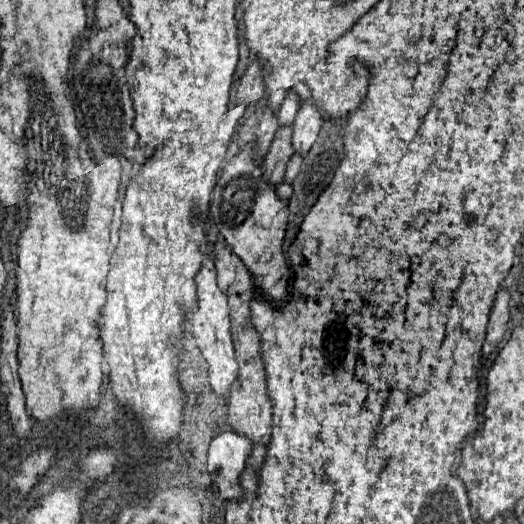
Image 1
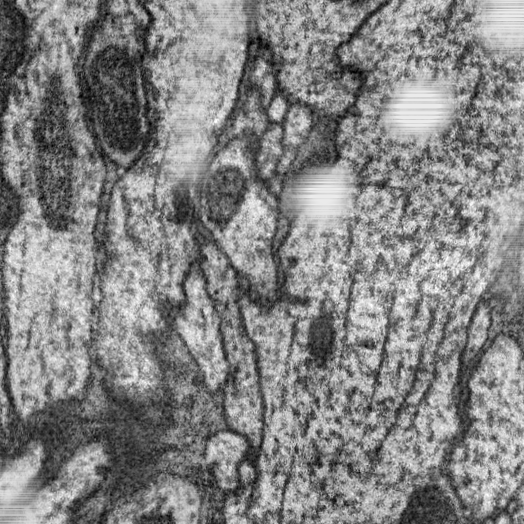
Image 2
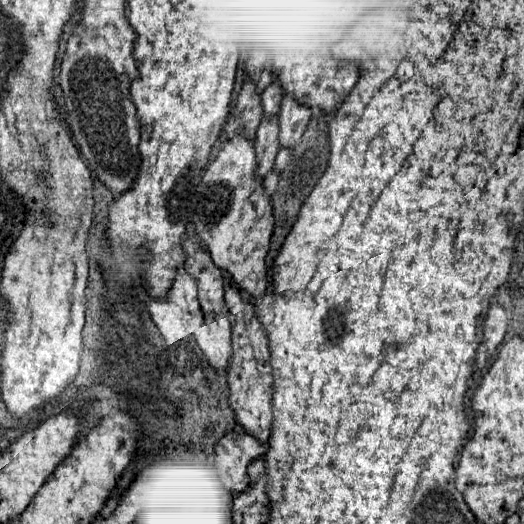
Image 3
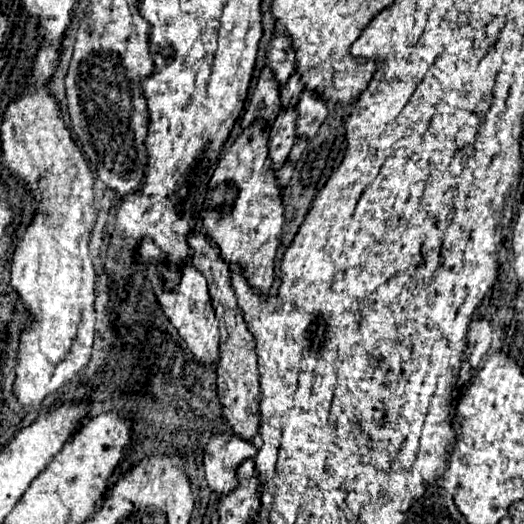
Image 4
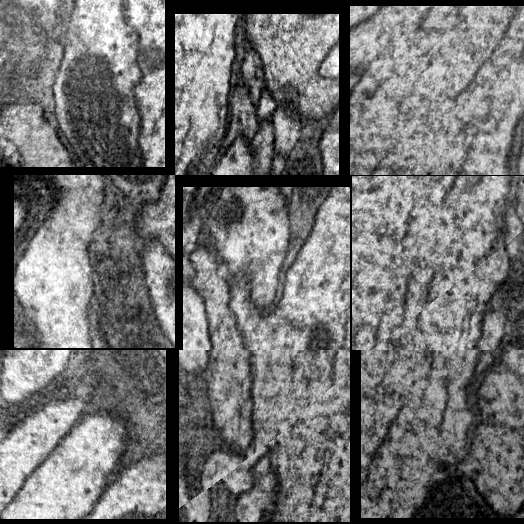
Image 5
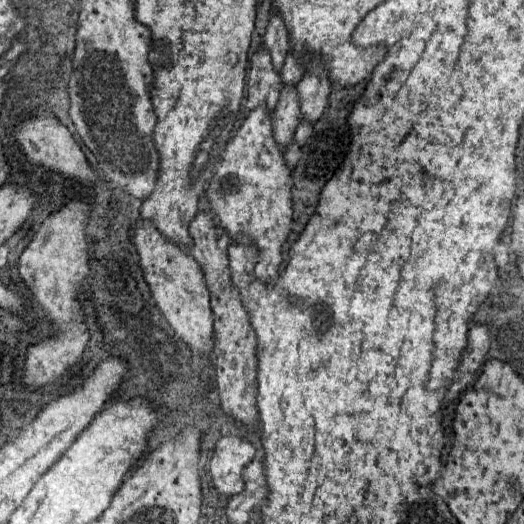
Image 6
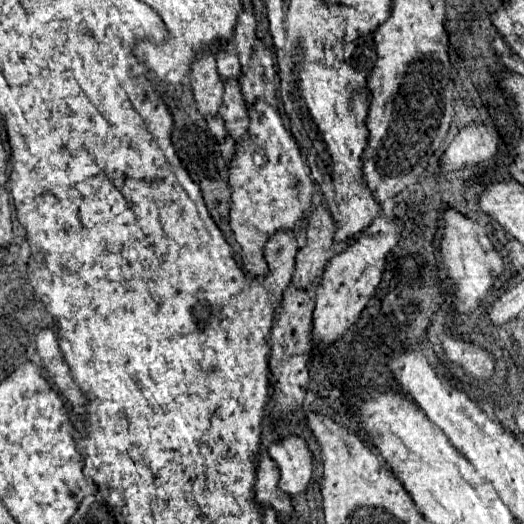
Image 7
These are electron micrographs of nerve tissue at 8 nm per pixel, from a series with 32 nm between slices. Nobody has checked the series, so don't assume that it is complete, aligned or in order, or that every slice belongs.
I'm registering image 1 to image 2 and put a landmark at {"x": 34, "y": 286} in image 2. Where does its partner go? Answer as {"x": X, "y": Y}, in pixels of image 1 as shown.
{"x": 48, "y": 289}

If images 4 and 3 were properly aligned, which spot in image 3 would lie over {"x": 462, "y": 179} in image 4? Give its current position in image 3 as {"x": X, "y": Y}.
{"x": 451, "y": 196}

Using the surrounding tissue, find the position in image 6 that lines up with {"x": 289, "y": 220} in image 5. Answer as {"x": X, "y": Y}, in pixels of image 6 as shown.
{"x": 290, "y": 198}

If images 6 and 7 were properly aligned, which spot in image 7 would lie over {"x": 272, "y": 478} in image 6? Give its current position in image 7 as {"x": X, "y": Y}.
{"x": 251, "y": 478}

